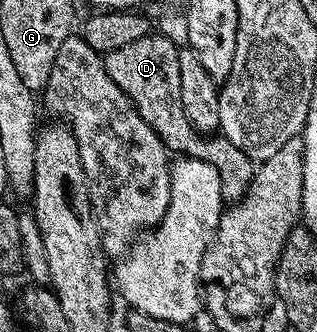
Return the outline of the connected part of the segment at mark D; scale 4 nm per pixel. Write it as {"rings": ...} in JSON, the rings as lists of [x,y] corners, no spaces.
{"rings":[[[152,34],[106,53],[103,65],[109,78],[113,78],[113,82],[117,82],[117,86],[121,86],[121,90],[125,90],[128,98],[135,103],[135,109],[141,118],[145,118],[149,132],[160,149],[180,152],[189,158],[197,158],[197,162],[213,166],[224,193],[236,192],[244,183],[249,161],[217,126],[195,124],[185,106],[185,94],[181,94],[175,49],[176,46],[163,36]]]}

